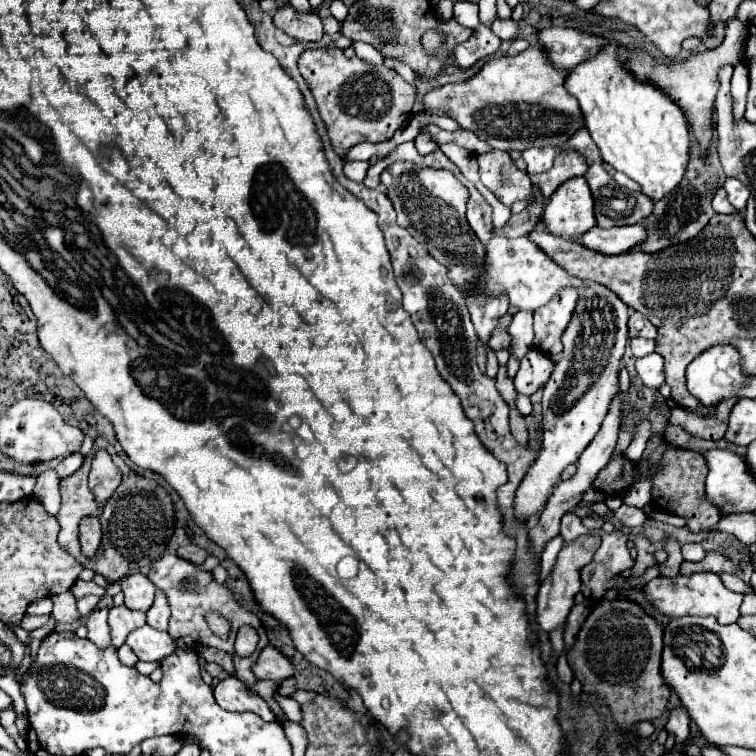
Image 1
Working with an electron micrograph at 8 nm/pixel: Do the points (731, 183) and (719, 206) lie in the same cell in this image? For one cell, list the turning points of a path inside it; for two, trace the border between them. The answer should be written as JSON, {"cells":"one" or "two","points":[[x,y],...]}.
{"cells":"two","points":[[723,187],[726,191],[730,204],[732,204],[732,206],[734,206],[734,208],[736,208],[738,212]]}

